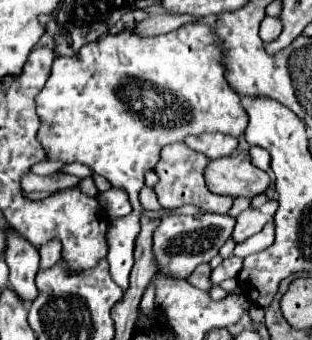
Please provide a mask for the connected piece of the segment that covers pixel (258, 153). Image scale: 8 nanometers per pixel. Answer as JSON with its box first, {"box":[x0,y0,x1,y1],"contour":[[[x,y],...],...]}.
{"box":[251,146,271,172],"contour":[[[253,146],[253,148],[251,148],[251,162],[253,162],[253,166],[257,166],[259,170],[265,170],[265,172],[267,172],[267,170],[269,170],[269,162],[271,162],[269,152]]]}

